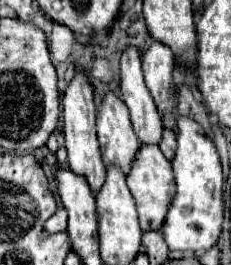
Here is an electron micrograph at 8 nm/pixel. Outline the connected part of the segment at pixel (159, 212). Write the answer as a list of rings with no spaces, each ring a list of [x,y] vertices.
[[[140,145],[130,173],[126,175],[126,181],[136,201],[142,229],[160,229],[160,223],[164,221],[164,211],[168,209],[168,195],[172,195],[172,167],[158,145]]]

